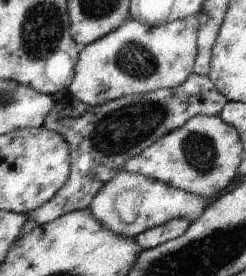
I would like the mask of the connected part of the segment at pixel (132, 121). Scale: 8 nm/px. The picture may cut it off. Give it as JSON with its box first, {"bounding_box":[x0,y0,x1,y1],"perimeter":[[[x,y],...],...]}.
{"bounding_box":[26,73,226,225],"perimeter":[[[194,73],[178,87],[162,88],[144,95],[128,95],[99,106],[86,105],[69,93],[63,94],[55,101],[43,126],[62,135],[70,145],[70,175],[51,201],[30,211],[26,217],[44,225],[66,213],[88,209],[96,193],[120,172],[128,159],[140,155],[163,135],[180,129],[196,115],[217,116],[226,102],[226,97],[207,75]]]}

